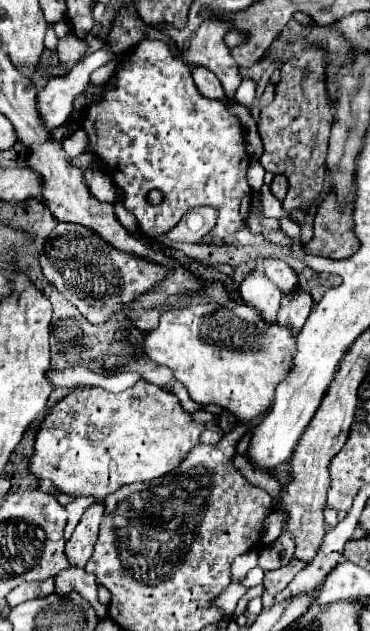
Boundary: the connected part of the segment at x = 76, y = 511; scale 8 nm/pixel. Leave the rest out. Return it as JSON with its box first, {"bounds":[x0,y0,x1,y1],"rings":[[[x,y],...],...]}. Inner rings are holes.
{"bounds":[64,497,96,541],"rings":[[[76,497],[70,505],[66,505],[66,511],[68,511],[68,525],[66,525],[66,531],[64,531],[64,539],[68,541],[70,535],[74,533],[74,527],[78,525],[80,521],[80,515],[86,507],[90,507],[96,499],[94,497]]]}

